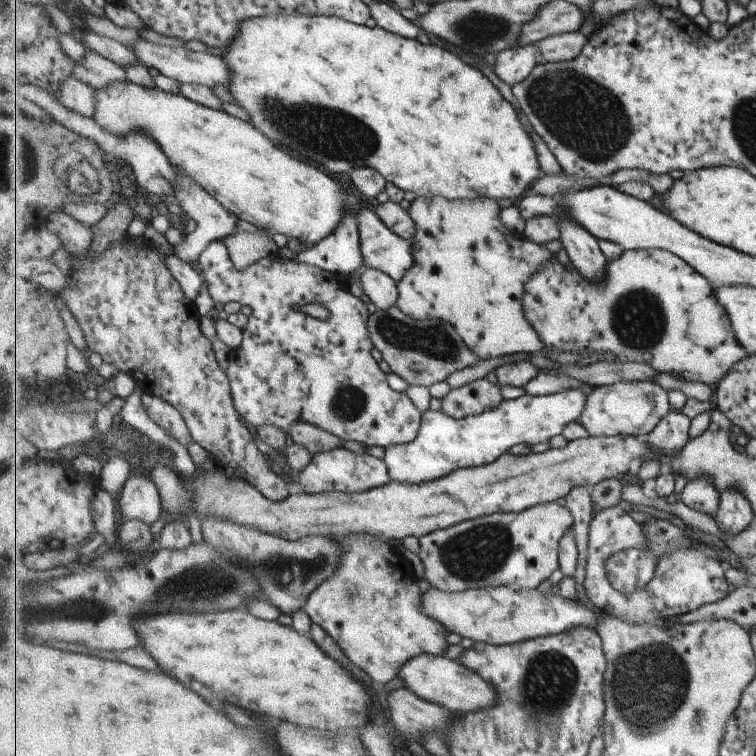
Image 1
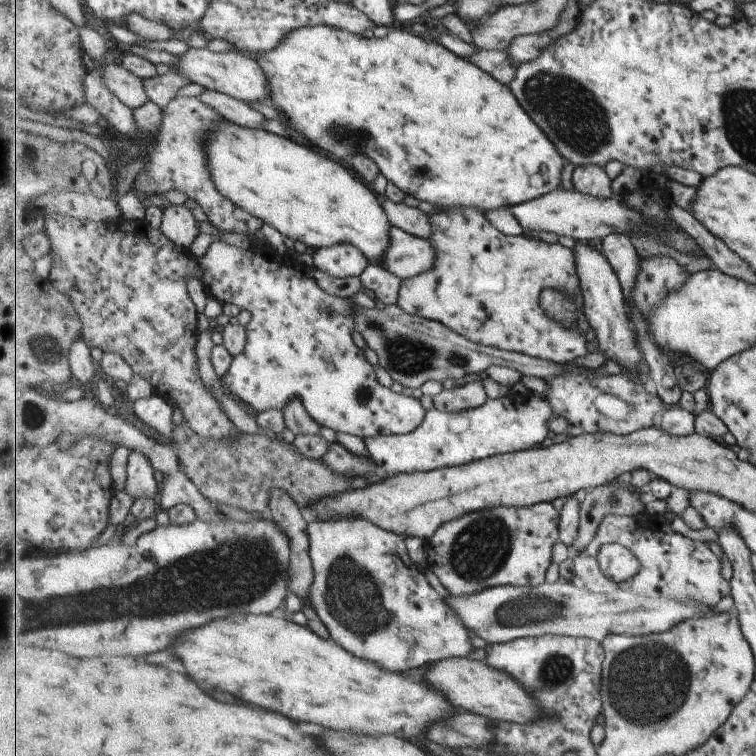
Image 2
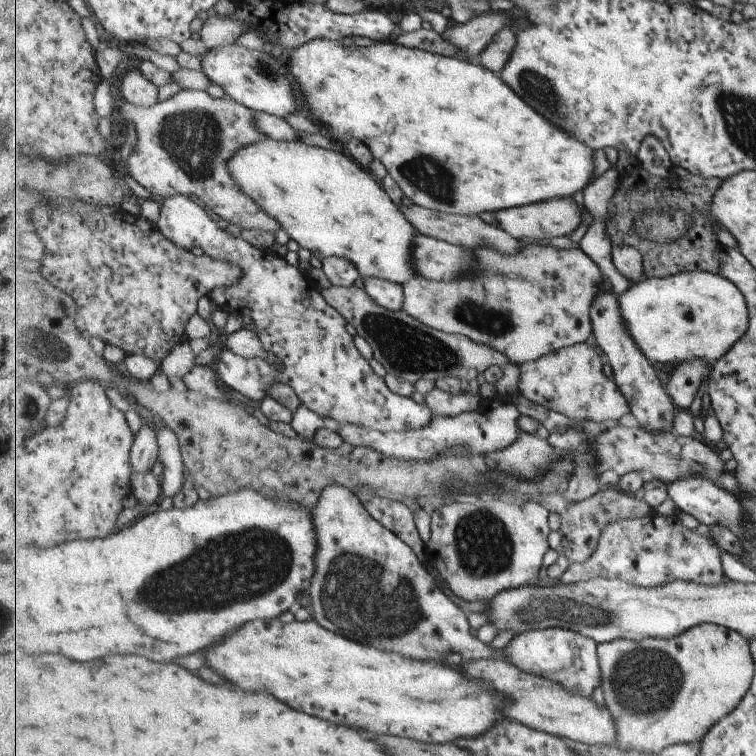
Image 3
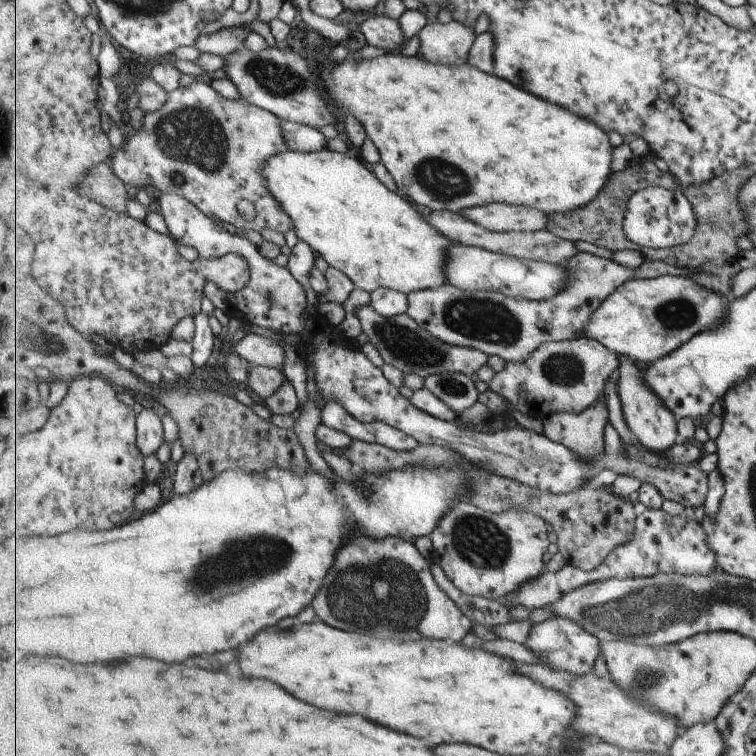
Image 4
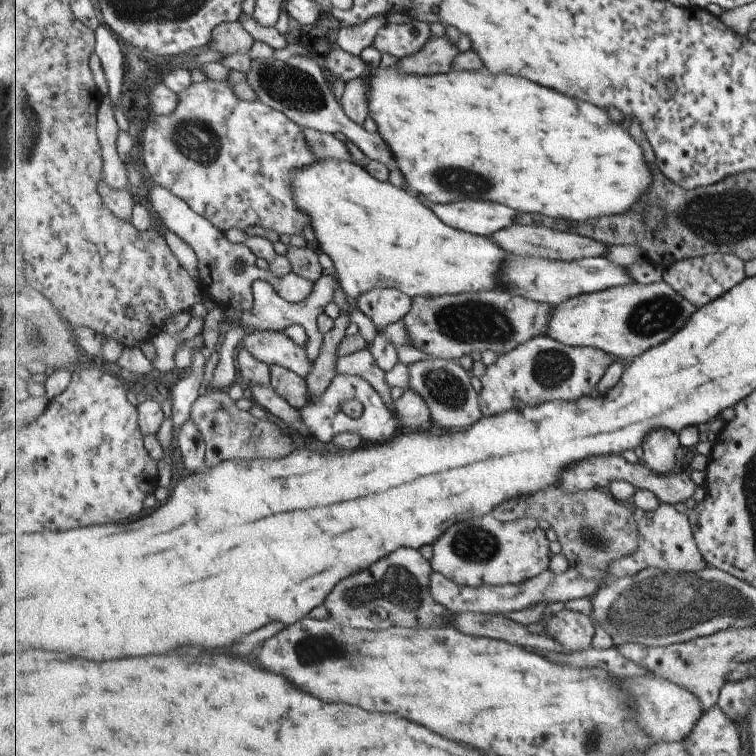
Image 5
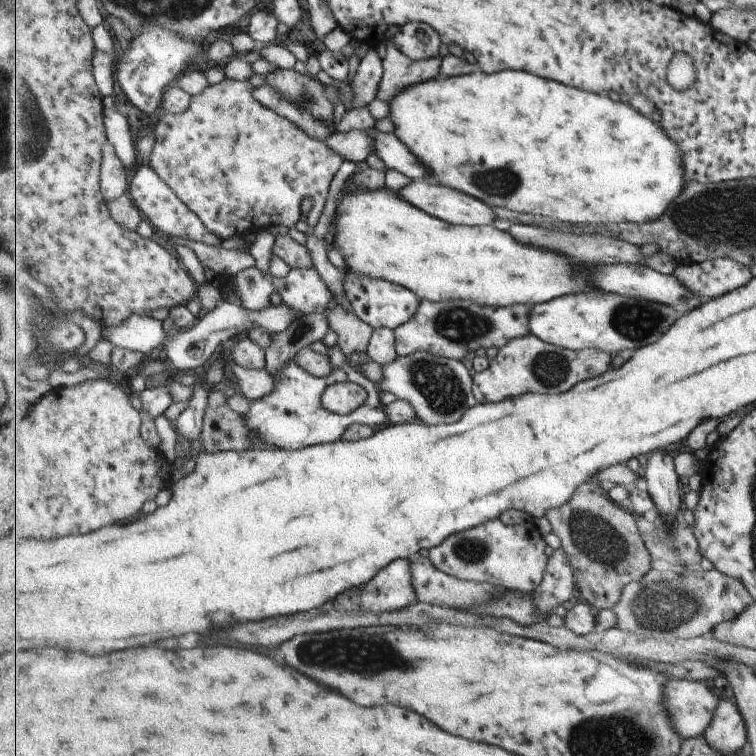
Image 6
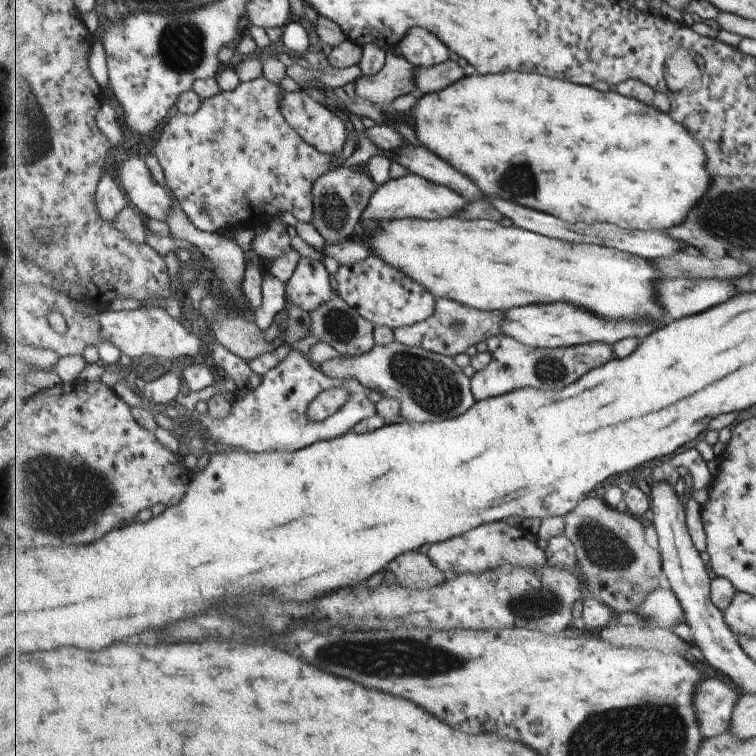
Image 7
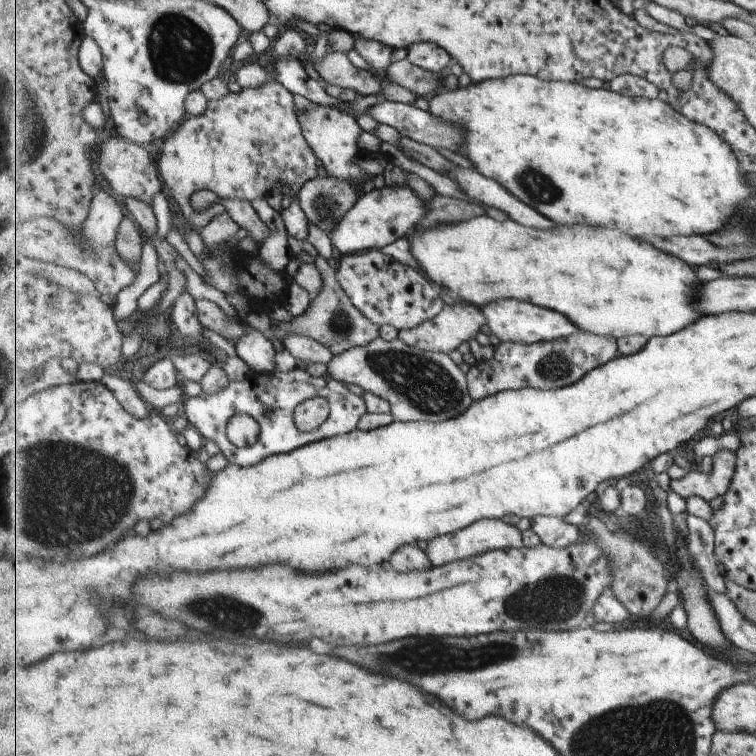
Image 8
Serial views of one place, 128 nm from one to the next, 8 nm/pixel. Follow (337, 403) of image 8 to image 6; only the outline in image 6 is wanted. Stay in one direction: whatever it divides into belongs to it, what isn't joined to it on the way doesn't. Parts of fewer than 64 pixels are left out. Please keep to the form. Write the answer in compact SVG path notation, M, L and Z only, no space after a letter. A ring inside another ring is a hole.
M294 358L275 375L276 389L264 399L250 402L249 410L243 415L246 423L257 438L259 445L273 446L280 449L299 450L311 445L329 444L341 440L353 425L367 425L375 430L389 425L388 411L381 402L383 391L377 383L367 378L361 371L348 363L333 370L326 377L313 376ZM337 383L357 383L368 392L367 400L351 414L334 413L324 407L322 398L325 391Z

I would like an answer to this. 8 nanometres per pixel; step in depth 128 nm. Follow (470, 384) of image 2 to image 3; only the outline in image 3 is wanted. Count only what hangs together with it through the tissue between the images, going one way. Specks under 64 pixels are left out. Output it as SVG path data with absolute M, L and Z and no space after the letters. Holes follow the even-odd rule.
M435 389L425 395L425 404L434 415L459 417L460 414L480 410L484 398L480 393L453 394L444 390Z

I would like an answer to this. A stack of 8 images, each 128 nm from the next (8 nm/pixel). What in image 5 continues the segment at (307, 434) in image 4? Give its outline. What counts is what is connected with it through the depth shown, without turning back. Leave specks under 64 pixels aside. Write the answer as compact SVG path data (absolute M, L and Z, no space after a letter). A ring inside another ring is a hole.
M327 158L313 162L313 166L301 168L293 174L293 192L301 210L313 218L310 226L316 242L324 254L333 258L336 274L353 308L358 308L357 302L364 293L375 288L397 288L411 298L493 290L501 286L497 272L503 260L512 258L510 253L507 254L489 238L467 234L443 224L429 204L410 188L397 188L391 182L379 182L365 167L349 160ZM342 314L336 320L335 327L325 335L321 356L315 360L312 374L306 379L308 387L308 397L321 398L325 390L331 386L333 378L337 375L337 348L341 348L341 340L345 336L347 326L351 324L351 318L347 314Z

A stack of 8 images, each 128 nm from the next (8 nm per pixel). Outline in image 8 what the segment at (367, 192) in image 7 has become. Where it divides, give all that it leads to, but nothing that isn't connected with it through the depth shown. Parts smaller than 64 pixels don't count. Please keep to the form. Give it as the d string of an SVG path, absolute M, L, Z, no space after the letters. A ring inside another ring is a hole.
M318 176L299 190L298 199L308 220L331 234L341 218L351 212L362 192L351 182L335 176Z

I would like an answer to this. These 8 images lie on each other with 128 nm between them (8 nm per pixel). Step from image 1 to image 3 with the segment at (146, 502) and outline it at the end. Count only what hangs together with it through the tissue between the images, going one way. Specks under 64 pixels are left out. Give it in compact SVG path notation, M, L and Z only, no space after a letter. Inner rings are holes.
M142 426L136 434L132 446L131 462L135 473L147 474L158 461L159 447L156 437L156 429Z

